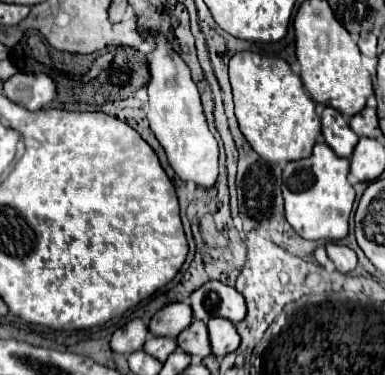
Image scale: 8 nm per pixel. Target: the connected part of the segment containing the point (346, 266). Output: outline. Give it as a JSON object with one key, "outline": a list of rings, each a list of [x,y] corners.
{"outline":[[[329,243],[327,245],[327,255],[329,255],[329,259],[335,263],[335,267],[341,273],[351,273],[357,267],[357,255],[355,255],[355,251],[351,251],[345,245]]]}

